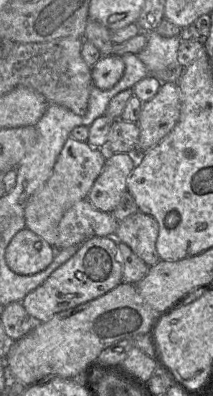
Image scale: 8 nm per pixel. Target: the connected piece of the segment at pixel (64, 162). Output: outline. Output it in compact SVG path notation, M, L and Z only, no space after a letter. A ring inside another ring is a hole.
M70 136L56 160L52 175L29 198L25 206L26 228L45 239L55 248L61 218L72 205L87 197L105 162L99 148L94 148L88 142L78 141Z

